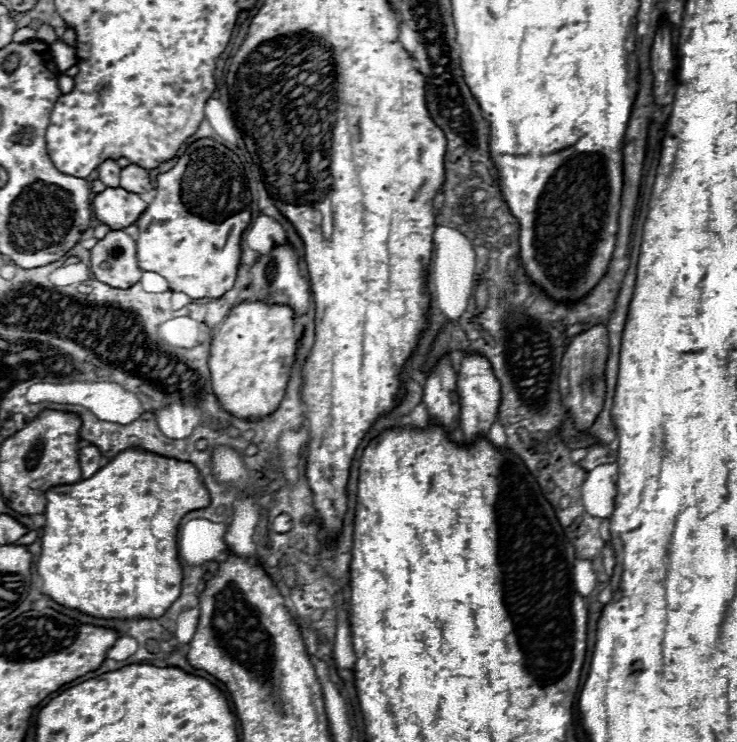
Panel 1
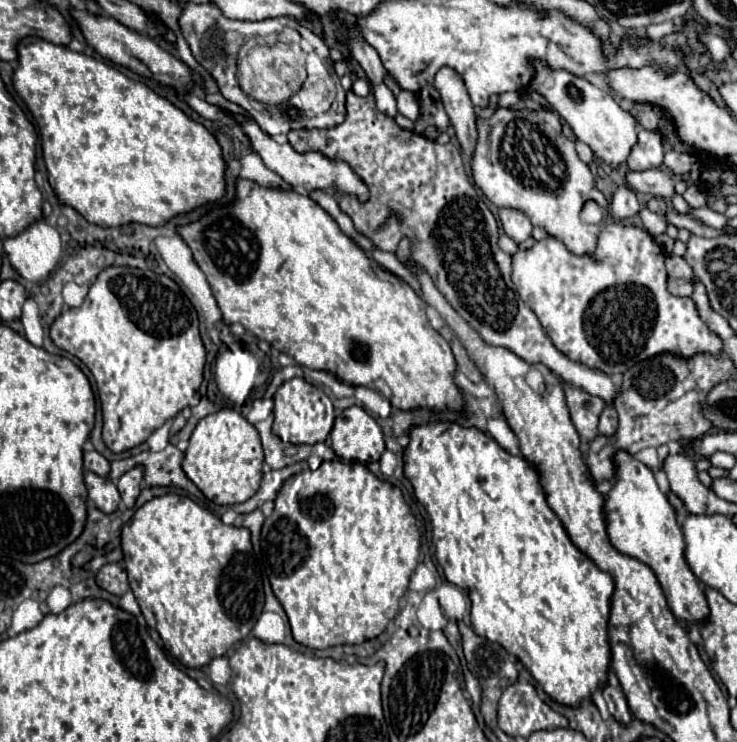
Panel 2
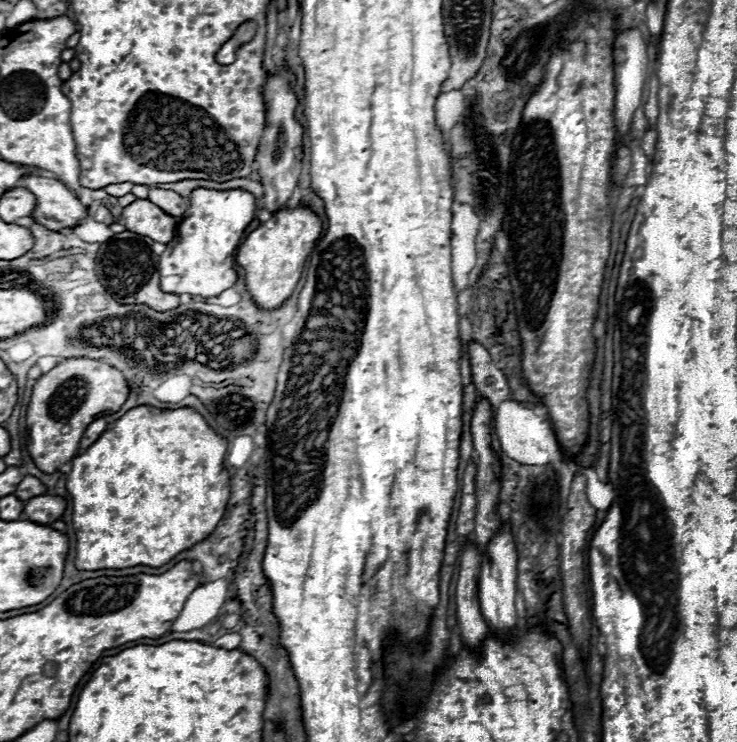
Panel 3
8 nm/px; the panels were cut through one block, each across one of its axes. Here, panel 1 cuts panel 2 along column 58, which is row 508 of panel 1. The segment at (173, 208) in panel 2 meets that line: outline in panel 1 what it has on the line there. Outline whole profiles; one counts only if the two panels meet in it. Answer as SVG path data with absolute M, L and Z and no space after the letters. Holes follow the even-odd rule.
M128 448L128 450L124 450L124 454L116 454L116 458L112 458L112 462L102 466L94 476L90 476L86 480L78 480L74 484L54 486L52 490L48 490L46 500L48 502L46 502L46 510L44 510L46 524L44 524L44 534L42 534L42 554L36 562L36 570L42 578L42 594L50 596L52 600L56 600L68 608L76 608L80 612L86 612L94 618L138 618L138 616L158 618L180 596L182 566L178 560L178 544L176 544L180 522L188 512L198 510L198 508L206 508L210 504L210 494L208 494L206 486L202 484L202 478L200 478L198 468L194 464L180 462L176 458L164 458L160 454L152 454L152 452L138 450L138 448Z

